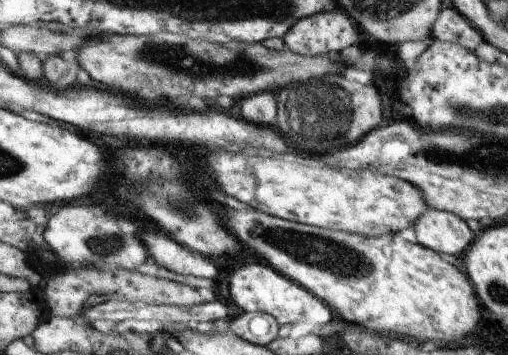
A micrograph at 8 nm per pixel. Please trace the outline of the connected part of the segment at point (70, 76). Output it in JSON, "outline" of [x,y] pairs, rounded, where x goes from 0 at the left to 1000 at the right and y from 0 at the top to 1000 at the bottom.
{"outline":[[[98,155],[85,177],[87,225],[118,256],[130,256],[150,239],[154,200],[157,200],[154,172],[142,161],[118,161],[118,155]]]}

